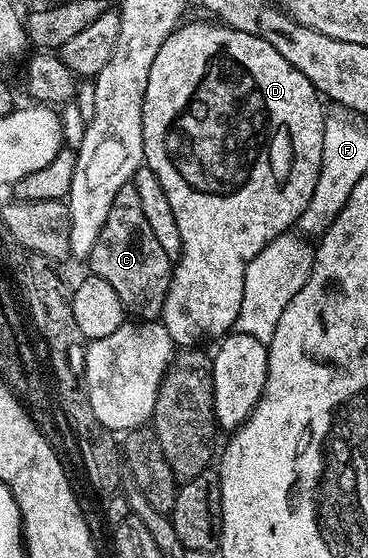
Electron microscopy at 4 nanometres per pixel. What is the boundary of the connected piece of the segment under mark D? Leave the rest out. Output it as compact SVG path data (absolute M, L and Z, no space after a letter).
M210 22L183 25L180 32L168 36L165 50L152 64L150 88L144 92L142 122L154 122L154 118L158 122L174 122L166 142L174 150L174 162L182 166L182 174L198 190L242 194L246 218L254 218L262 234L270 226L270 234L279 238L297 223L304 208L308 208L308 200L312 200L312 188L316 188L320 176L327 111L324 106L322 110L323 99L308 76L292 68L272 44L260 40L260 36L248 36L248 32Z

